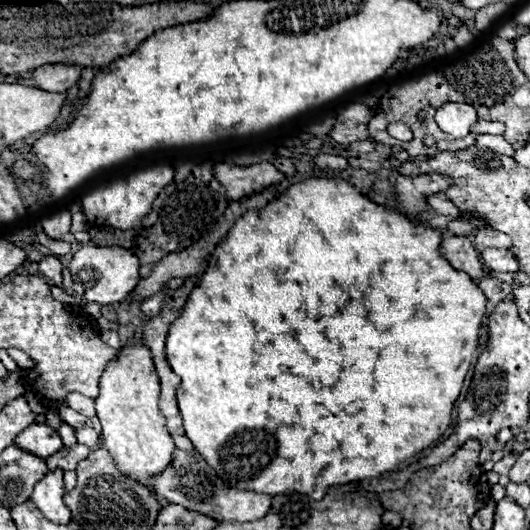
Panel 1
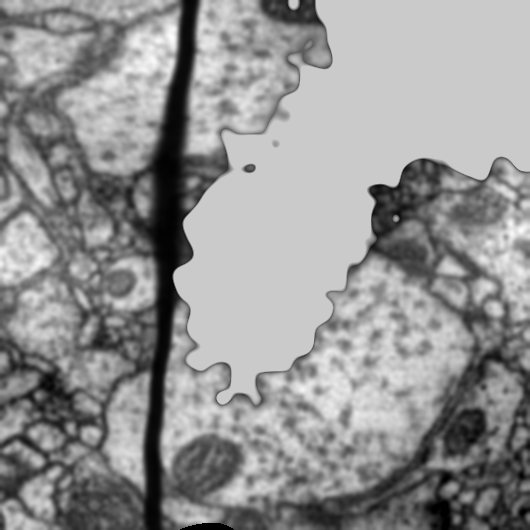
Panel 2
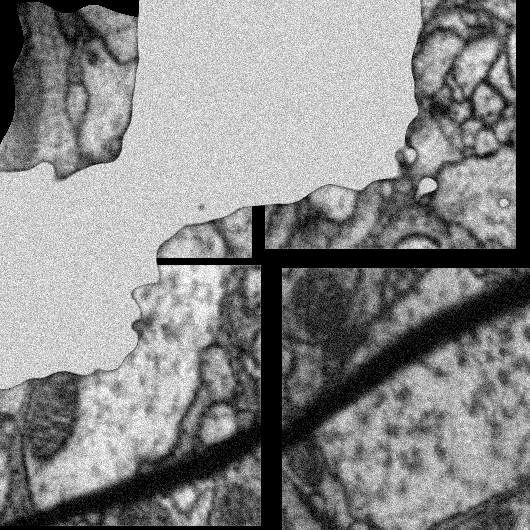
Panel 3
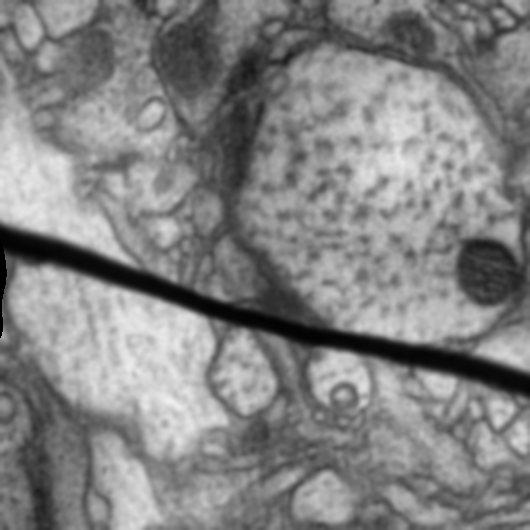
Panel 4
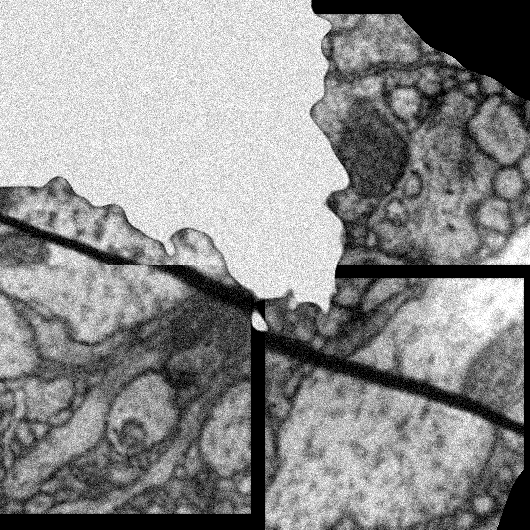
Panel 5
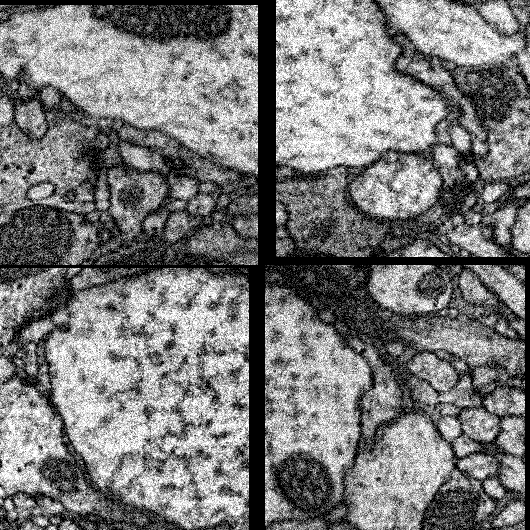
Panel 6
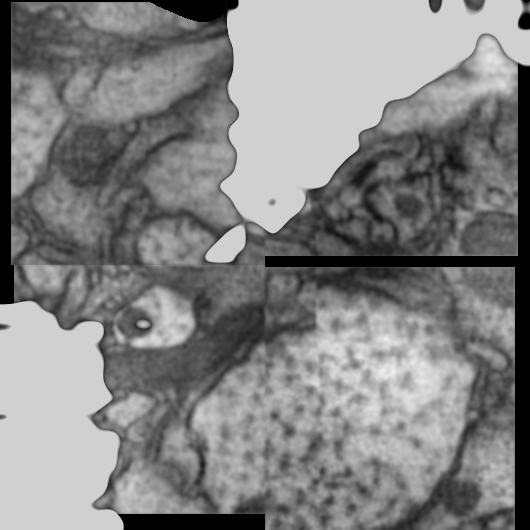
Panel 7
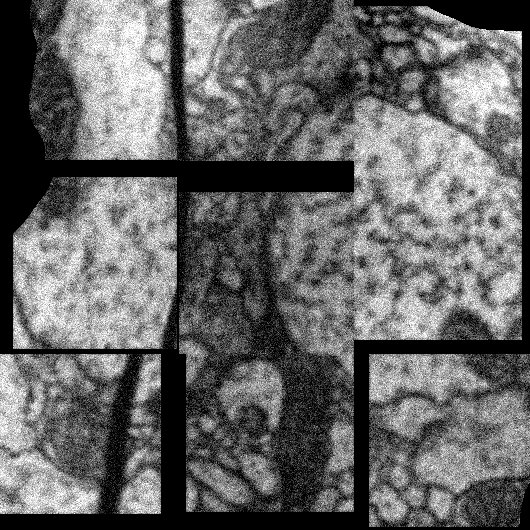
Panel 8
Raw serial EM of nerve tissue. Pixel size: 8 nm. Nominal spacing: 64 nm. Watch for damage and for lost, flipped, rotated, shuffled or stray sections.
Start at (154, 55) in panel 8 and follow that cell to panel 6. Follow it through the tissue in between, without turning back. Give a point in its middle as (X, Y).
(49, 98)

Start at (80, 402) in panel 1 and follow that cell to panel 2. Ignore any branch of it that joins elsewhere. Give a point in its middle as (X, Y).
(83, 403)

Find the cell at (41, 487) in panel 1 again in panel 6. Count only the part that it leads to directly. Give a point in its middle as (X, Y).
(515, 510)

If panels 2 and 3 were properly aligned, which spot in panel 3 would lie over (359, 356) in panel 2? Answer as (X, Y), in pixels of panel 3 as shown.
(408, 419)

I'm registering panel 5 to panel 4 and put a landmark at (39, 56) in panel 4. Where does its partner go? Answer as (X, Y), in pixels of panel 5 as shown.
(521, 185)

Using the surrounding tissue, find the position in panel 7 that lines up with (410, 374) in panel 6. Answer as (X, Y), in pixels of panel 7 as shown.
(152, 412)

